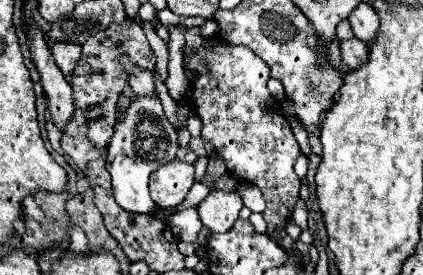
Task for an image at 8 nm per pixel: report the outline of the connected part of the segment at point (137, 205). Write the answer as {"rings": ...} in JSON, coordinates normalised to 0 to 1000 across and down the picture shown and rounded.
{"rings":[[[322,349],[293,436],[270,458],[270,495],[255,524],[251,575],[251,618],[265,647],[265,705],[288,764],[312,778],[350,778],[369,756],[350,698],[350,647],[364,618],[407,589],[416,575],[416,545],[416,473],[388,422],[383,371],[369,349]]]}

